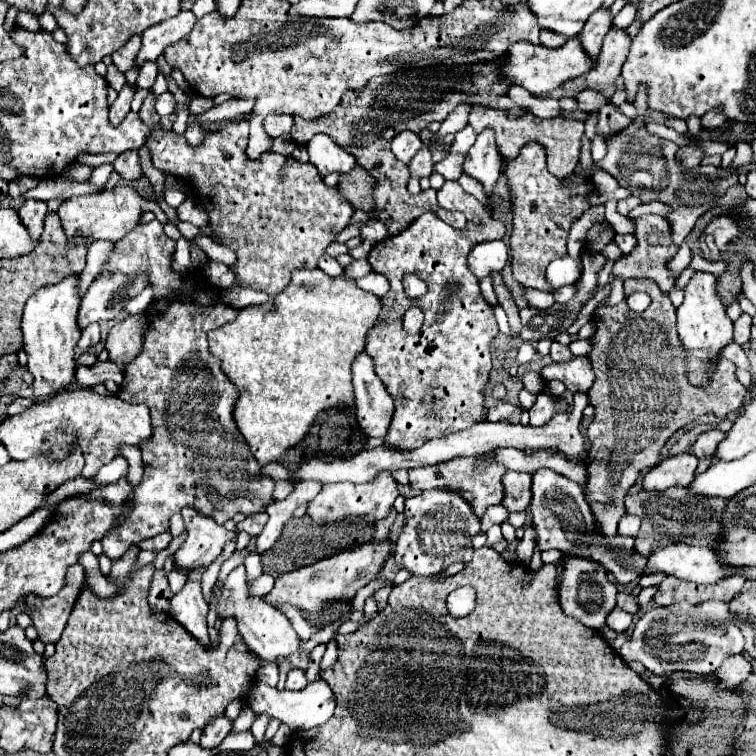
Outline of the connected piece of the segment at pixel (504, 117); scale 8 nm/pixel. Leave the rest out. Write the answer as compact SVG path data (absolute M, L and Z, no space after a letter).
M474 106L470 112L470 124L476 132L486 126L496 130L496 144L502 156L514 158L518 154L518 142L524 142L524 126L584 126L580 120L570 118L538 118L532 112L524 112L518 118L510 118L506 110Z

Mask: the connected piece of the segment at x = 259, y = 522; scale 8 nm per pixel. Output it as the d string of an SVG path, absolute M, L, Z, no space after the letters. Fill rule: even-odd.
M266 512L250 514L250 516L246 516L246 520L244 520L244 522L240 522L240 524L238 524L238 530L244 530L244 532L248 532L248 534L258 536L258 534L262 532L262 528L264 528L264 524L266 524L266 522L268 522L268 514L266 514Z

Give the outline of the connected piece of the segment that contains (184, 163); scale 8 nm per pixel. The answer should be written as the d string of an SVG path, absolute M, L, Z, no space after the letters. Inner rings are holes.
M148 96L140 110L140 120L144 120L148 128L152 128L146 140L146 146L152 152L152 166L164 174L172 174L190 182L194 198L202 204L210 218L210 238L236 252L236 264L232 264L230 270L236 274L238 286L274 296L276 292L282 292L286 288L292 270L316 268L318 260L326 254L326 248L336 242L336 236L350 224L356 212L356 208L340 194L338 186L326 186L314 164L300 162L294 156L264 152L258 160L250 160L246 156L250 130L246 120L230 120L216 132L210 132L212 122L204 122L202 130L206 138L198 146L190 146L184 136L178 136L174 130L162 128L160 116L154 110L154 102L154 96Z

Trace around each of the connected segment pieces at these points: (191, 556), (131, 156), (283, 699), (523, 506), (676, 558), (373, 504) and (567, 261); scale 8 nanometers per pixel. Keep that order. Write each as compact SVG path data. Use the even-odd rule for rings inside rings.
M182 508L182 518L188 530L186 542L173 554L176 568L192 570L202 564L216 560L230 538L236 538L236 532L228 532L222 524L208 516L200 516L196 508Z
M124 152L114 160L114 170L126 176L126 180L132 180L130 176L136 176L140 172L138 166L138 152Z
M320 678L314 680L308 688L300 690L300 692L290 692L290 690L278 692L272 686L266 686L262 682L256 682L254 688L252 688L252 694L248 696L248 706L256 714L266 712L266 714L278 718L280 722L288 724L296 732L296 730L312 730L312 728L324 724L332 716L334 706L336 706L336 700L334 700L332 690L328 688L328 684L324 684L324 680L320 680Z
M506 470L504 478L502 478L502 484L504 484L504 500L502 500L502 504L508 510L514 510L514 512L528 510L530 500L532 500L532 492L530 492L532 476L528 476L524 472Z
M670 542L666 546L658 544L646 560L644 574L654 570L700 584L714 584L730 572L730 566L722 564L710 548L690 546L684 542Z
M380 472L372 482L366 482L366 484L352 484L352 482L326 484L320 490L320 494L312 502L308 502L308 516L316 524L328 524L328 522L334 522L334 520L356 518L356 516L362 516L370 522L378 522L378 520L388 516L390 506L394 504L398 494L400 494L398 482L392 478L390 472Z
M570 256L552 260L546 270L548 270L546 278L554 290L564 284L574 284L580 280L580 264L576 260L572 260Z

